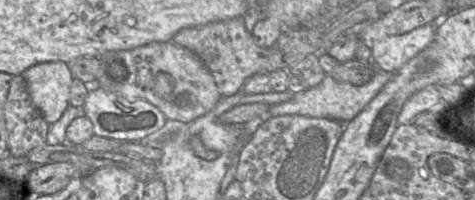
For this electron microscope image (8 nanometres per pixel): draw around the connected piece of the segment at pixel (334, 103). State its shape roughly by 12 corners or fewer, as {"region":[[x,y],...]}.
{"region":[[326,75],[317,86],[242,125],[245,138],[284,115],[353,120],[392,78],[362,86]]}

